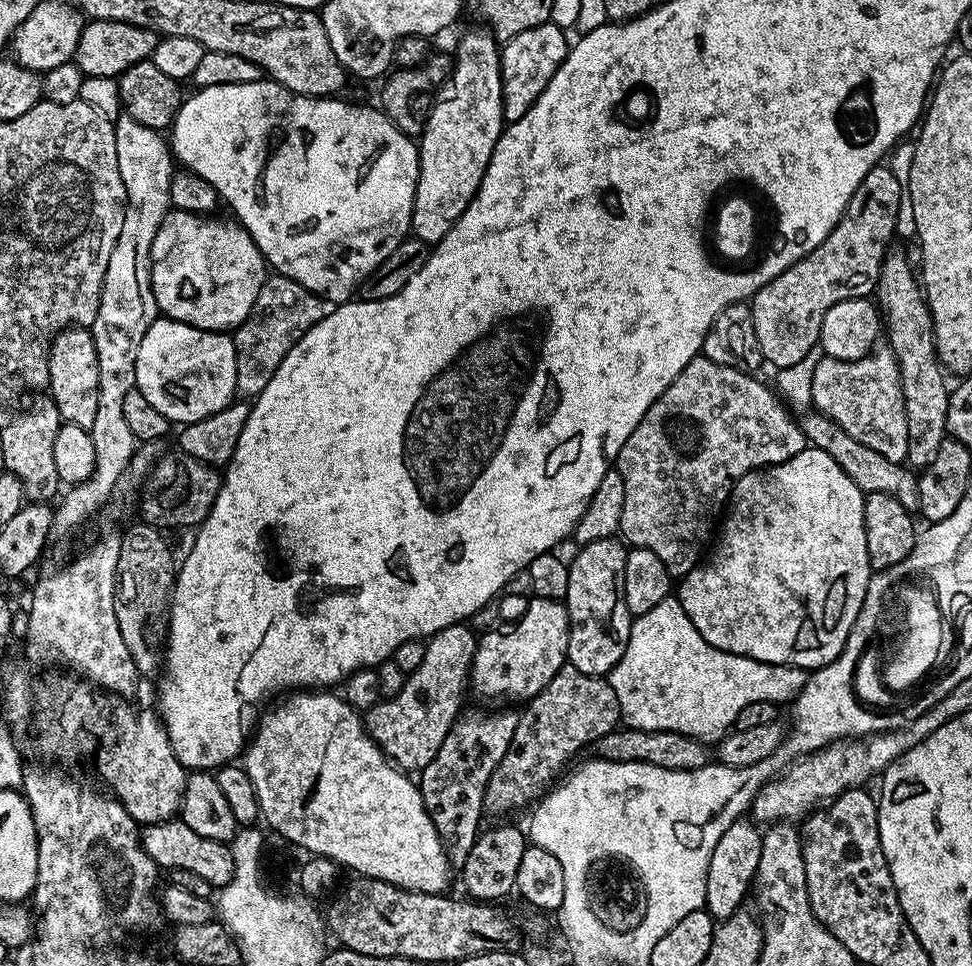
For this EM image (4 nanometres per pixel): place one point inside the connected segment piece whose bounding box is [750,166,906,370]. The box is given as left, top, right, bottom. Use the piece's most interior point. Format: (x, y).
(788, 313)

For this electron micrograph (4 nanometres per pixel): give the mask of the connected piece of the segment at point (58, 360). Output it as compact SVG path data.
M73 326L52 337L52 347L48 350L47 391L63 423L92 429L98 415L98 350L87 327Z

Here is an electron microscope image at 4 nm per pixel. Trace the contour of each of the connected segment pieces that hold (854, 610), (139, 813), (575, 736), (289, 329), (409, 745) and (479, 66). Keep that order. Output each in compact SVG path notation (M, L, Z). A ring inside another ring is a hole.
M805 446L799 454L786 462L761 468L755 472L747 472L741 480L737 480L732 487L731 497L722 516L722 527L719 529L718 539L715 541L716 549L714 549L714 544L711 549L713 552L710 552L707 557L710 562L710 570L707 570L708 576L704 576L706 584L710 588L718 586L720 590L678 590L678 599L683 604L686 614L694 622L698 634L702 634L702 638L706 638L706 642L710 642L710 646L714 646L718 650L726 650L730 654L739 656L749 656L758 662L767 664L792 664L796 668L815 670L839 658L840 651L849 647L848 635L854 622L865 611L864 599L868 582L872 579L873 573L867 558L866 526L863 525L864 500L865 493L861 492L859 486L855 485L843 472L842 466L827 452L811 446ZM756 506L758 506L758 510L766 508L766 506L778 506L780 512L786 512L786 514L780 514L784 518L778 518L778 520L788 520L788 522L786 524L782 522L782 526L780 524L774 526L774 522L764 524L764 522L760 522L762 518L758 518L758 516L762 516L762 512L758 514Z
M132 704L116 712L116 728L120 728L120 740L124 740L124 744L120 744L120 748L108 748L104 756L94 756L94 766L137 825L161 824L179 813L188 772L178 762L159 715L155 711L136 712Z
M567 662L561 666L558 674L554 674L554 678L550 678L547 686L527 701L523 708L524 710L519 713L517 729L514 730L514 738L509 744L509 750L490 776L489 784L486 786L483 811L488 816L504 816L515 808L527 809L533 802L539 801L557 779L555 776L571 762L575 752L582 751L587 744L588 747L595 745L597 740L616 731L622 720L618 698L608 685L607 679L603 676L582 674L582 670Z
M279 274L265 279L250 314L234 329L232 344L236 348L236 396L255 398L266 390L266 382L274 378L274 370L282 366L282 358L326 314L326 301L315 296L306 286Z
M467 623L451 624L427 637L426 658L422 658L418 670L407 673L402 690L363 713L364 729L370 738L405 773L419 774L430 765L461 715L464 691L470 688L477 639L477 633Z
M481 30L481 32L468 32L460 40L461 52L457 54L456 60L451 65L452 72L452 93L445 100L440 100L432 108L432 113L427 113L426 119L422 124L422 131L418 137L418 151L420 153L420 177L416 183L416 193L414 194L414 210L412 211L412 230L411 235L417 240L426 242L429 246L439 244L442 238L446 238L446 234L450 234L450 230L454 226L454 222L458 222L458 218L462 218L462 214L466 210L466 206L470 206L470 202L474 198L474 194L480 188L482 178L486 174L486 166L490 162L490 158L494 154L494 146L498 142L500 133L506 127L504 111L502 110L502 78L500 77L500 48L498 41L491 32Z

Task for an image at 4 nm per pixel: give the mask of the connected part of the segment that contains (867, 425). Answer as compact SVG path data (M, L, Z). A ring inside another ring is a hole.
M873 351L858 361L825 358L814 371L812 405L817 413L828 416L846 434L878 451L898 464L908 459L906 410L900 385L900 367L891 351Z

